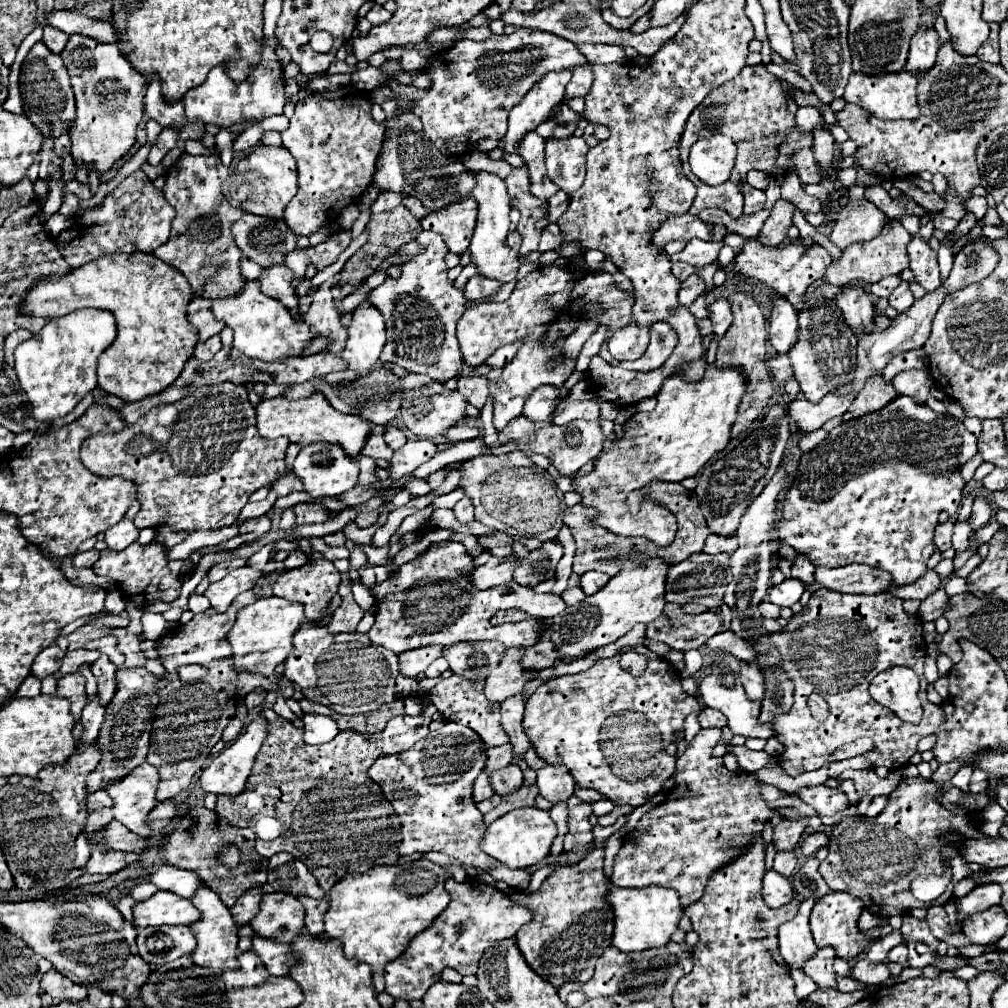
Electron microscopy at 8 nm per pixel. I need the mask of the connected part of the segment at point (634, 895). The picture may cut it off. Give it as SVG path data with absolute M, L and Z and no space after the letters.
M611 887L607 901L613 905L615 911L615 931L613 931L613 945L619 951L633 951L641 953L647 949L661 949L671 941L671 935L679 927L679 919L683 915L679 893L665 887L643 887L643 889L623 889Z

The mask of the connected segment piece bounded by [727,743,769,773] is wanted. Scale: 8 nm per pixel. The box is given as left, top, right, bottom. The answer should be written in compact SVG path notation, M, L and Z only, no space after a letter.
M727 743L727 753L739 759L739 767L747 773L753 773L769 763L769 755L765 751L751 751L745 745L731 745Z

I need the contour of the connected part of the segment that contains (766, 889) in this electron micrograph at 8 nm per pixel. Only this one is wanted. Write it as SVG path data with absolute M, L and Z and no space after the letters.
M775 869L763 875L763 901L769 907L781 907L793 899L793 887L787 877L781 877Z

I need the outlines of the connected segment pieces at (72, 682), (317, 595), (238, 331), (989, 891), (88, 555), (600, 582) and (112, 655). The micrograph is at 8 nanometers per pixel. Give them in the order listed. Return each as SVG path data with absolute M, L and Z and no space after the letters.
M69 673L69 675L63 675L59 681L57 681L57 693L59 697L65 697L71 701L71 715L75 717L75 727L73 727L73 737L75 737L75 743L79 745L81 741L81 735L83 735L83 725L81 725L81 711L87 703L87 693L85 693L85 679L79 675L79 673Z
M309 561L299 569L285 571L273 585L273 595L305 605L305 619L319 619L339 587L339 573L331 561Z
M245 279L241 293L235 293L233 297L213 299L213 315L217 317L217 321L223 321L227 327L233 329L233 347L247 357L261 361L297 357L311 339L309 325L305 321L295 321L289 309L285 309L285 305L281 305L277 299L263 295L259 287L261 285L257 285L257 279Z
M997 883L977 885L969 895L957 899L957 919L963 921L967 915L979 913L1001 901L1001 887Z
M91 549L91 551L85 551L85 553L73 555L73 565L75 567L91 567L97 559L99 559L99 551Z
M587 571L581 575L581 589L585 595L593 595L597 593L601 587L605 587L609 581L609 575L607 573L601 573L601 571Z
M105 635L105 637L97 639L97 641L88 642L83 648L97 649L99 653L109 655L109 659L111 659L111 661L113 661L117 667L121 667L121 665L123 665L123 663L119 661L121 653L119 653L119 649L117 649L117 645L115 645L115 637L113 637L113 635Z

